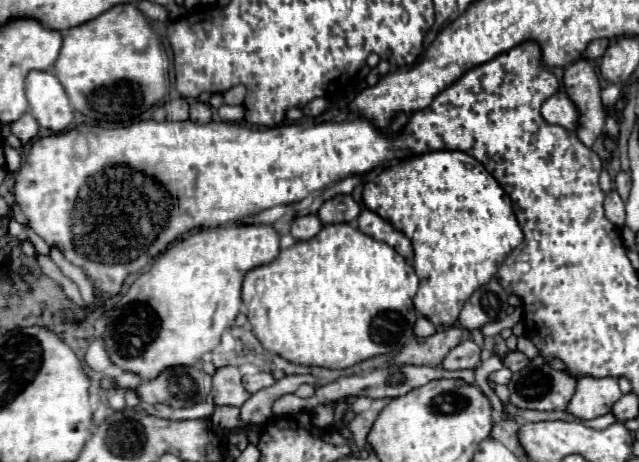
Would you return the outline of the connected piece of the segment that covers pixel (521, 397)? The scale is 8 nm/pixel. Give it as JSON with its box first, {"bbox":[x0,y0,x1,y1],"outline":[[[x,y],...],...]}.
{"bbox":[508,364,576,410],"outline":[[[550,364],[524,368],[516,372],[508,384],[510,402],[524,410],[566,410],[576,378],[564,370],[554,370]]]}

